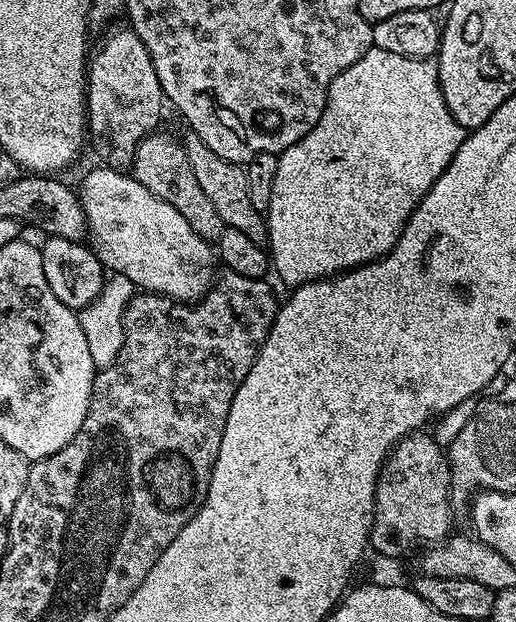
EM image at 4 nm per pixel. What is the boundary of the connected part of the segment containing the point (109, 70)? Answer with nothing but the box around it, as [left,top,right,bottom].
[87,29,163,165]

